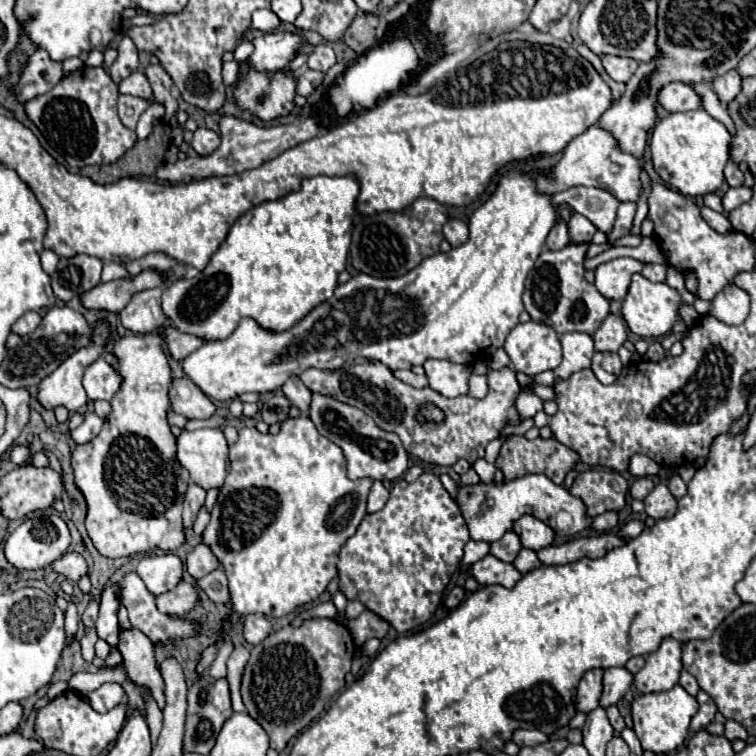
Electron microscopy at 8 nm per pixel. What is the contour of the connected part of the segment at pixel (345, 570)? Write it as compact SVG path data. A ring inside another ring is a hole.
M421 474L415 482L397 480L387 504L373 514L365 514L357 532L343 544L337 562L339 590L347 600L359 600L369 612L389 622L397 632L413 630L437 612L443 592L463 560L463 546L469 542L469 530L457 502L441 486L435 474Z

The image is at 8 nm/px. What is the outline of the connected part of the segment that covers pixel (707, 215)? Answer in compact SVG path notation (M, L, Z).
M701 206L701 216L703 216L703 220L705 220L711 228L715 228L719 234L727 234L727 232L731 230L731 222L727 220L727 216L723 216L723 214L707 208L707 206Z

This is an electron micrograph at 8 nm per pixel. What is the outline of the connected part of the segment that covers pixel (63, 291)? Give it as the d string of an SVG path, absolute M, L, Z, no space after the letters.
M77 254L71 258L61 258L55 274L51 276L51 288L61 302L69 302L95 288L101 278L103 262L95 256Z

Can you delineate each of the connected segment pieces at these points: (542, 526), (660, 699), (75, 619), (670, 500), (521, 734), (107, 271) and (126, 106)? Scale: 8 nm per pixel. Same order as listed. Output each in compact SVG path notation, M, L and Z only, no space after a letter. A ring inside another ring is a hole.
M521 516L513 522L513 530L521 536L521 544L531 550L541 550L553 542L553 530L535 516Z
M679 684L673 686L667 692L651 692L641 694L631 704L631 716L633 716L633 730L637 738L641 740L643 750L649 750L653 754L669 754L677 750L689 732L689 722L697 712L697 700L689 696Z
M69 602L69 608L65 612L65 632L67 632L67 646L75 640L77 634L77 626L79 626L79 614L73 602Z
M657 484L643 502L645 502L645 512L655 520L671 518L671 514L675 514L677 510L677 500L673 498L673 494L665 484Z
M515 730L513 734L513 742L523 746L537 746L547 742L547 734L543 734L541 730Z
M107 262L107 264L103 266L103 276L117 276L117 278L125 278L125 276L129 276L129 274L127 274L127 270L125 270L119 262Z
M119 96L119 100L117 100L117 110L119 110L119 118L121 118L121 122L127 126L127 128L131 128L131 130L135 130L135 124L137 124L137 120L139 120L139 116L143 114L143 110L149 106L149 102L147 100L143 100L143 98L137 98L137 96Z

